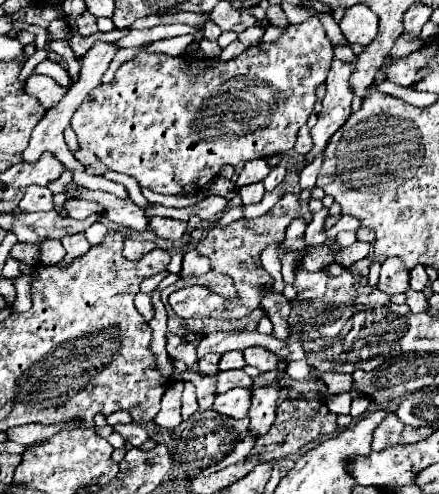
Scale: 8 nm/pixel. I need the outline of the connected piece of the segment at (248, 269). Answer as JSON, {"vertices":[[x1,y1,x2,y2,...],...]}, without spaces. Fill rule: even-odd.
{"vertices":[[286,193,266,215,258,219,240,219,226,227,214,227,208,231,208,235,196,245,198,253,206,255,210,259,210,265,218,273,228,273,236,287,234,299,224,299,203,286,190,286,179,289,169,296,169,304,174,313,183,319,188,317,226,317,226,319,240,319,250,315,254,309,260,307,264,291,272,289,272,275,262,267,260,253,268,245,280,245,286,239,286,229,292,223,292,219,304,219,306,223,312,221,312,211,308,207,308,201,300,201,300,195]]}

